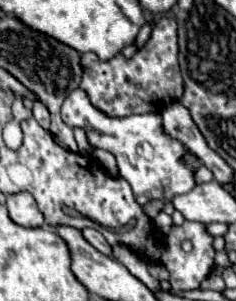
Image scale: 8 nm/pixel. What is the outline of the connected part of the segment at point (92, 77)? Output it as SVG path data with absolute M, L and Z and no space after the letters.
M161 17L153 25L151 39L145 49L127 61L123 55L115 55L109 61L101 61L95 53L83 55L85 75L81 89L91 95L91 103L111 117L125 117L133 113L161 113L183 95L183 79L177 65L177 23L175 19Z

